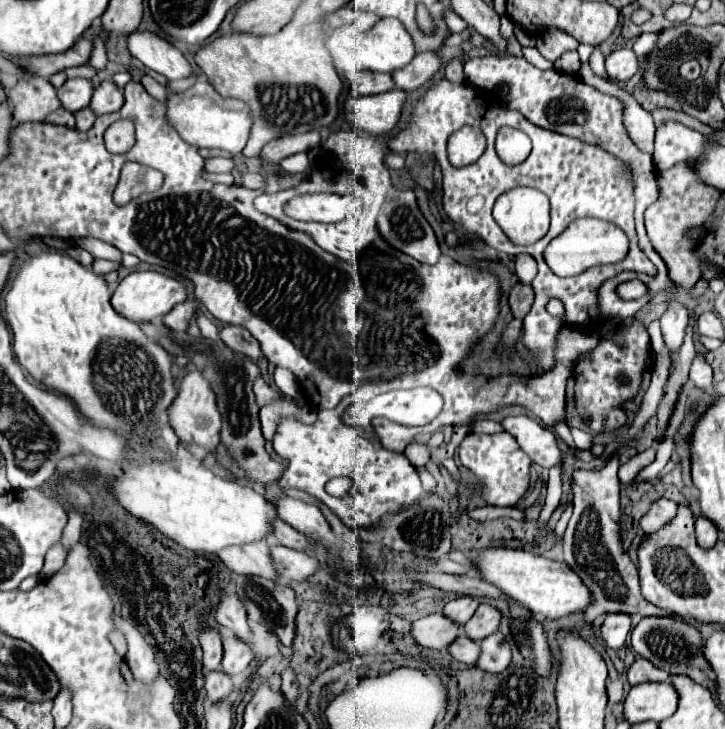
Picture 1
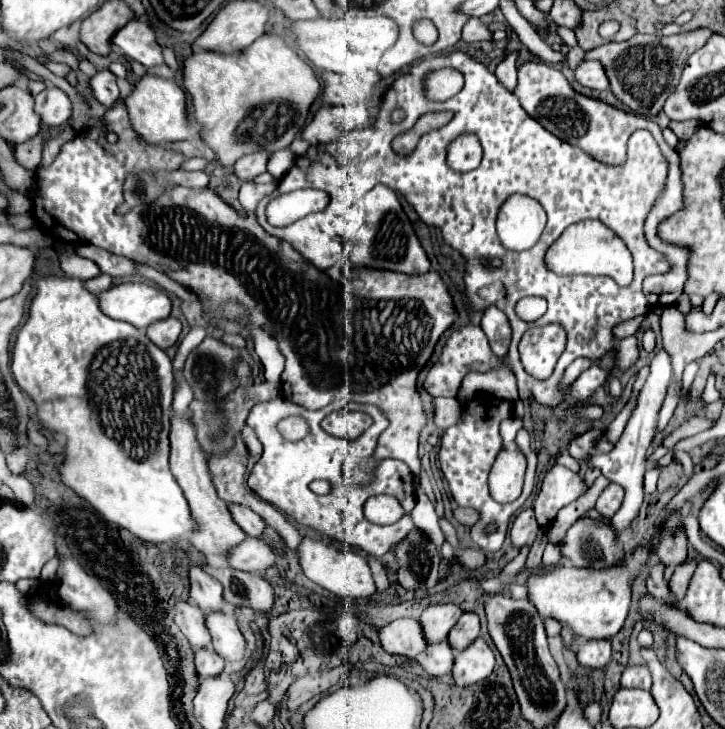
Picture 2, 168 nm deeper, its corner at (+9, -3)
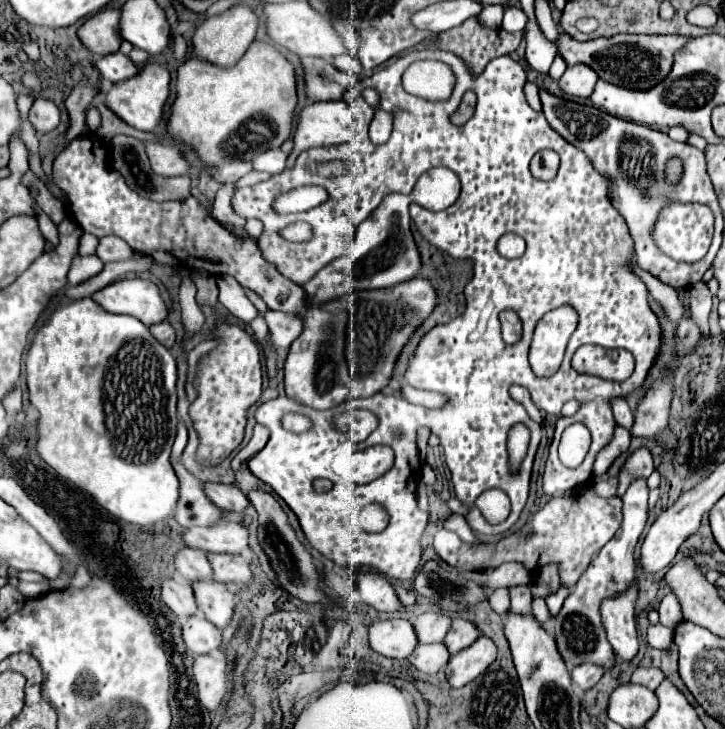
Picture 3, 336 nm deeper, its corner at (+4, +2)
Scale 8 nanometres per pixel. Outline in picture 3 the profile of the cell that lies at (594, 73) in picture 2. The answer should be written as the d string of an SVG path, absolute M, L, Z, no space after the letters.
M577 63L573 67L567 67L563 77L559 79L561 89L565 93L575 95L575 97L583 97L583 99L589 99L593 95L597 81L599 81L597 73L585 63Z

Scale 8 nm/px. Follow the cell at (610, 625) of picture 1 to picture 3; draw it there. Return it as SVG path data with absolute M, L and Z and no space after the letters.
M583 663L583 665L577 665L573 671L571 671L571 679L573 683L577 685L577 689L581 691L587 691L591 689L601 677L603 677L605 669L601 665L595 665L595 663Z

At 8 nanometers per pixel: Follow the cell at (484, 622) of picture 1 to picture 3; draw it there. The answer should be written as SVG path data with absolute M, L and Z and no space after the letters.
M453 619L453 625L445 637L445 645L449 649L451 655L455 655L457 651L467 649L469 645L473 645L479 637L479 629L475 623L467 621L467 619Z

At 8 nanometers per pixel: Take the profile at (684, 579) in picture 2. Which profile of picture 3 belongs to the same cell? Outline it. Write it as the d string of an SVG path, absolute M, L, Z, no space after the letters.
M667 593L659 605L659 615L661 615L661 625L675 629L683 621L681 613L681 603L675 593Z

